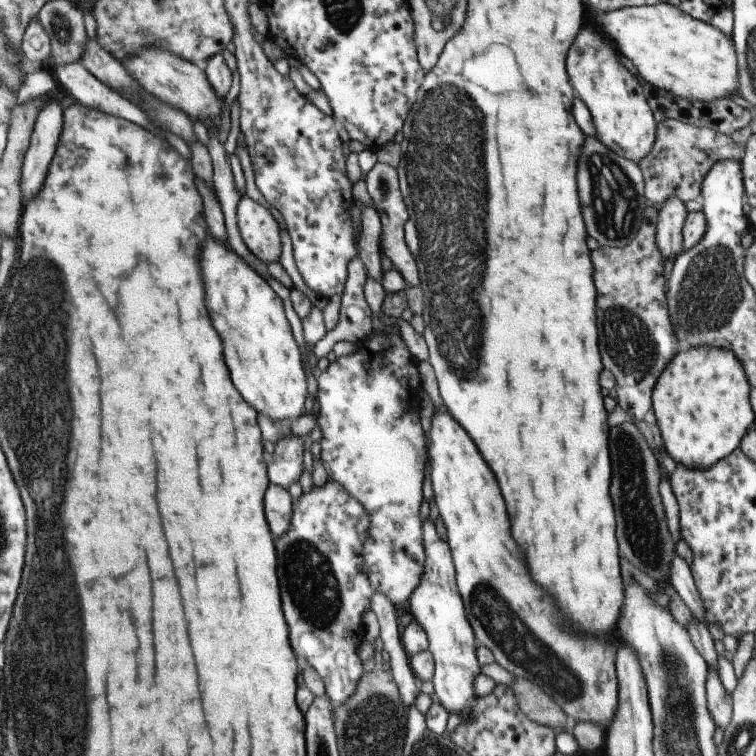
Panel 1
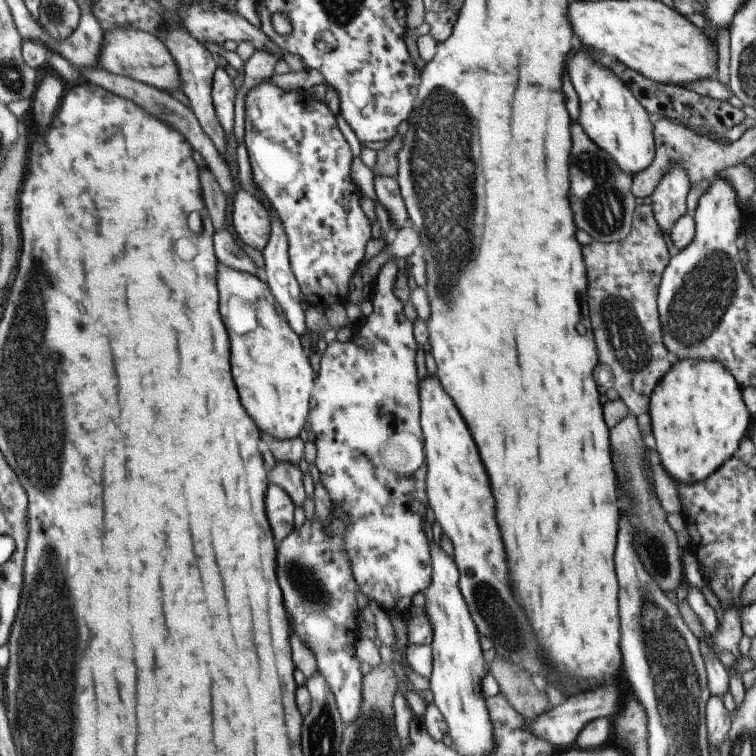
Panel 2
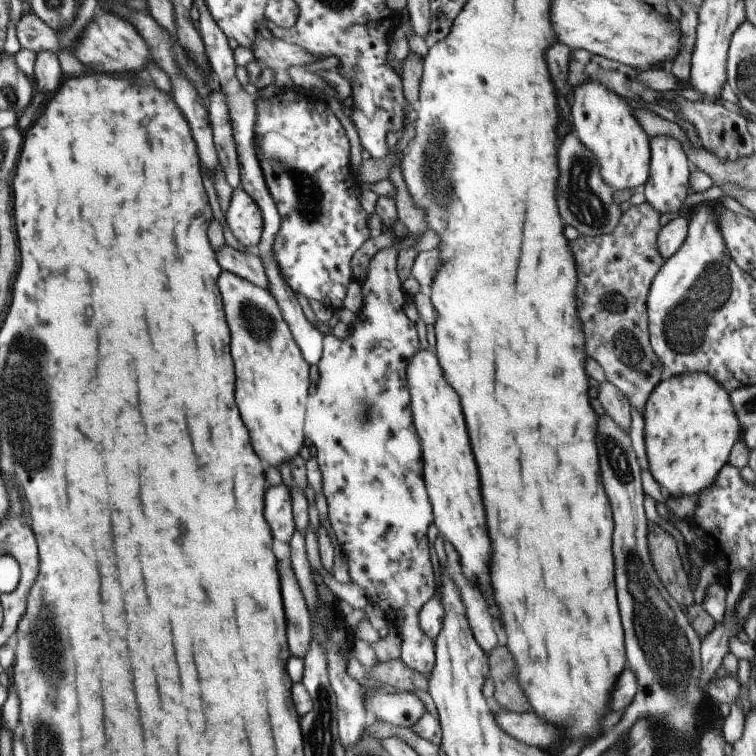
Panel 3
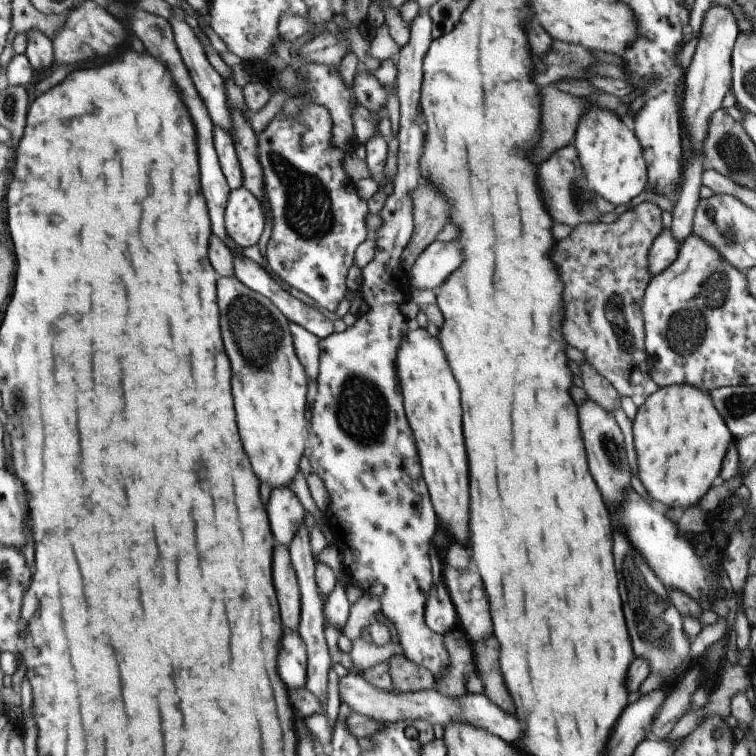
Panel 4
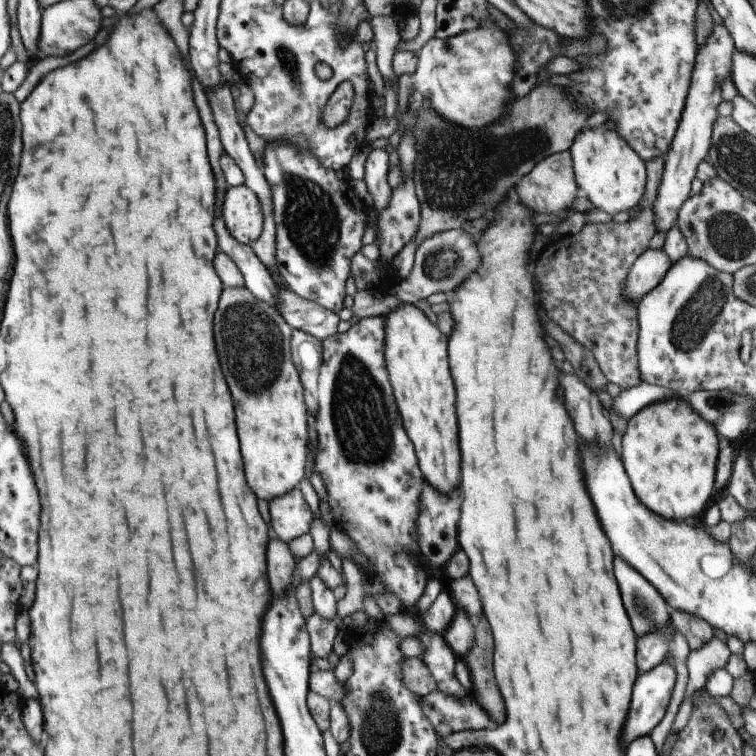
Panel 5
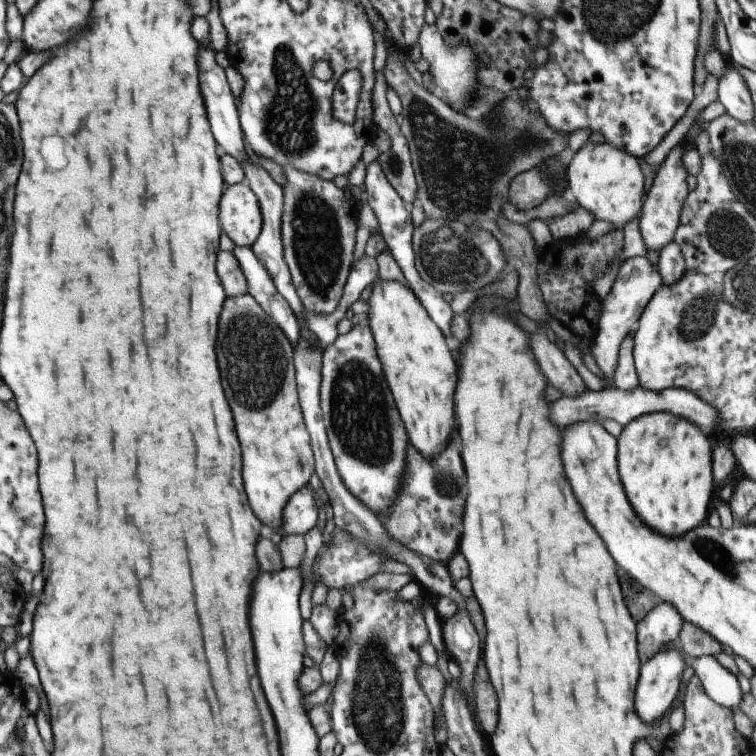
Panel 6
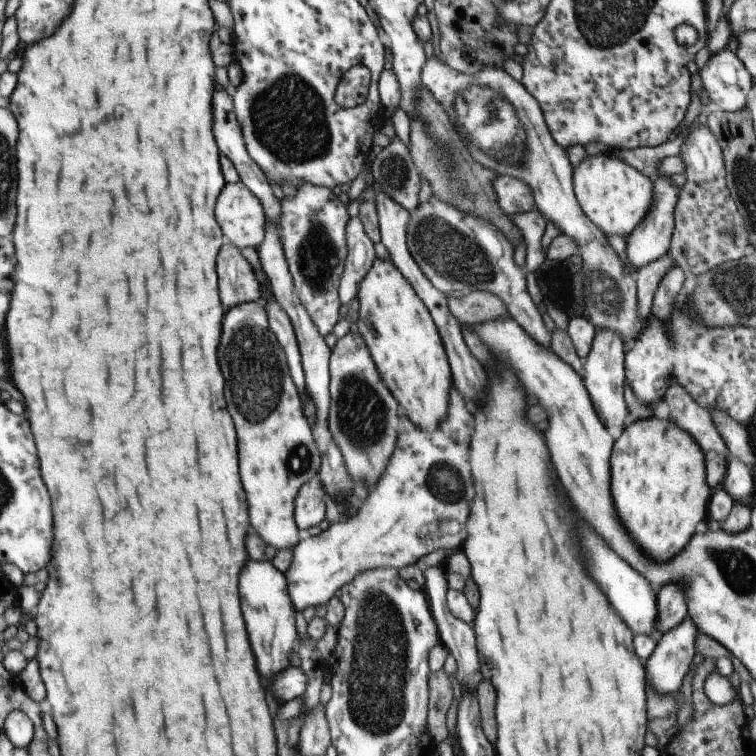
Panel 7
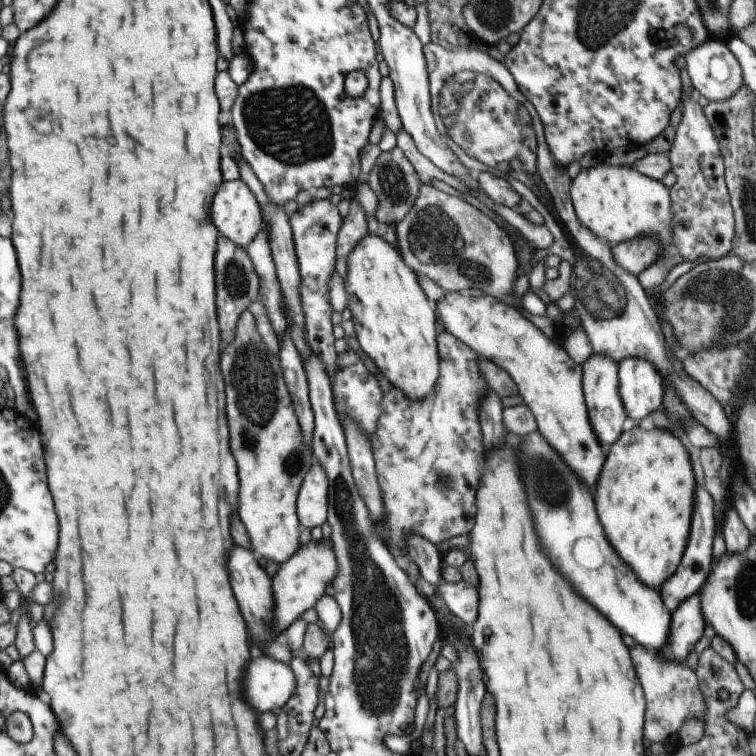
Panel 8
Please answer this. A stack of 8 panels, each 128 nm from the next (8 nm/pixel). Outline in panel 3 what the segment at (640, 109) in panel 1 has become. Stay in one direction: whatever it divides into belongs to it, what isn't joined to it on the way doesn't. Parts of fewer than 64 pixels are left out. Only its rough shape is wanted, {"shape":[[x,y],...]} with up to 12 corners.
{"shape":[[600,81],[573,89],[575,135],[616,190],[649,179],[651,137]]}

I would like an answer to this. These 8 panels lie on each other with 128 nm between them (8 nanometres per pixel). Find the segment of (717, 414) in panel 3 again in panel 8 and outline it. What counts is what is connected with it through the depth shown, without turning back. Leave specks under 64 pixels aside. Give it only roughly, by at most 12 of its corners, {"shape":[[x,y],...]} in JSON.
{"shape":[[624,431],[596,484],[604,532],[650,588],[674,574],[695,490],[683,438]]}

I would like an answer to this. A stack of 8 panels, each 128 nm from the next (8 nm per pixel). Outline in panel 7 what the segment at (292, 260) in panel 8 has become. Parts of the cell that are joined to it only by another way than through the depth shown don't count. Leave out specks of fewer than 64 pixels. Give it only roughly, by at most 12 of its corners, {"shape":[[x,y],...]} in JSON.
{"shape":[[214,84],[214,136],[279,225],[281,202],[248,154],[233,96]]}

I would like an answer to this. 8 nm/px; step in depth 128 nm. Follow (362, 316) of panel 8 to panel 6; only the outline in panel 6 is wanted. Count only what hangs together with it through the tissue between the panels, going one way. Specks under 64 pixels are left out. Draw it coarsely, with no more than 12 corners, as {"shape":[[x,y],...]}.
{"shape":[[379,276],[369,325],[409,443],[454,430],[456,362],[418,297]]}

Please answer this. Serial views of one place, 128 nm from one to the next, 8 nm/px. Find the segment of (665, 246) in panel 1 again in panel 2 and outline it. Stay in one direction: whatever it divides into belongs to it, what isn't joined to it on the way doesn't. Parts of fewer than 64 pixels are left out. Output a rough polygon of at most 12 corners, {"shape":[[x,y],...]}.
{"shape":[[675,165],[652,196],[653,215],[664,233],[687,213],[691,189]]}

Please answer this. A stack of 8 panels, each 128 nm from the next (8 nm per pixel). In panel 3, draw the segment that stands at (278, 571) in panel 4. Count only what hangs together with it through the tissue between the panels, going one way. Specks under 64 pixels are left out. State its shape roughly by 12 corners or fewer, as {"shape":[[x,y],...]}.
{"shape":[[290,559],[280,566],[288,646],[303,660],[312,639],[311,614]]}

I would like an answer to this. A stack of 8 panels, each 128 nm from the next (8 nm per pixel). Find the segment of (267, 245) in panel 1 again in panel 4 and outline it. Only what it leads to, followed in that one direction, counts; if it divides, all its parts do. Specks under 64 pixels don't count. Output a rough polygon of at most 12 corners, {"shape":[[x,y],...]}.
{"shape":[[243,186],[230,191],[227,236],[241,247],[264,232],[261,202]]}

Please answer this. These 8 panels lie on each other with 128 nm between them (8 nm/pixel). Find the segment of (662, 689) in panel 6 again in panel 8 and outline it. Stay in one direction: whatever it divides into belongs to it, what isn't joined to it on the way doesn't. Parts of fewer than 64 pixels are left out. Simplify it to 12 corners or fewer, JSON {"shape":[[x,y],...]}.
{"shape":[[699,592],[671,617],[657,653],[680,665],[706,630]]}

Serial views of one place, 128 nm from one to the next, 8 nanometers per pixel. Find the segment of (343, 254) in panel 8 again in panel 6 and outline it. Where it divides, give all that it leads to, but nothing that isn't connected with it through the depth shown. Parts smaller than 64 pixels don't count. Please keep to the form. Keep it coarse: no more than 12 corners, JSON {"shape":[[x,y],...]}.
{"shape":[[364,254],[351,267],[333,313],[305,312],[303,322],[322,348],[336,340],[338,322],[378,278],[376,259]]}

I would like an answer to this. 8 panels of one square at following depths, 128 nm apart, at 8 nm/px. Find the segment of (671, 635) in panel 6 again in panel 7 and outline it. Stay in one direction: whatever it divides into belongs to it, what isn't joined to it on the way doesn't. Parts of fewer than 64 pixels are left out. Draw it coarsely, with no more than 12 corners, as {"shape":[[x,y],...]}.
{"shape":[[660,588],[657,639],[689,616],[683,589]]}

